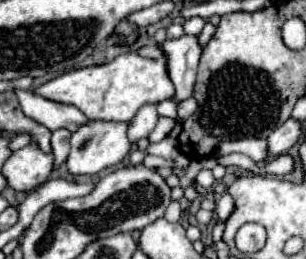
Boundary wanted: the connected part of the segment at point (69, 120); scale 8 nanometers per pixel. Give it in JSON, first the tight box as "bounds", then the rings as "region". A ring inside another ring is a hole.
{"bounds":[16,90,88,132],"region":[[[16,90],[16,96],[20,100],[22,112],[38,124],[44,124],[48,130],[66,128],[76,132],[80,126],[88,124],[88,118],[82,116],[82,112],[78,112],[74,106],[42,100],[42,96],[34,96],[30,90]]]}

